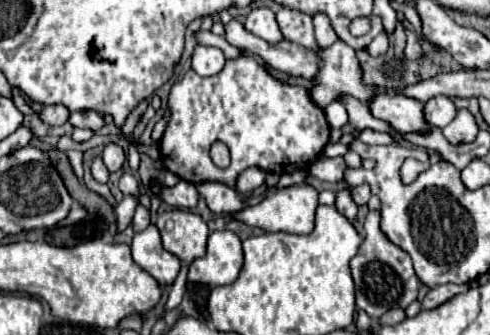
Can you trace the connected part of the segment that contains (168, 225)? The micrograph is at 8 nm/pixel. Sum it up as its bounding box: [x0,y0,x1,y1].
[156,209,208,263]

